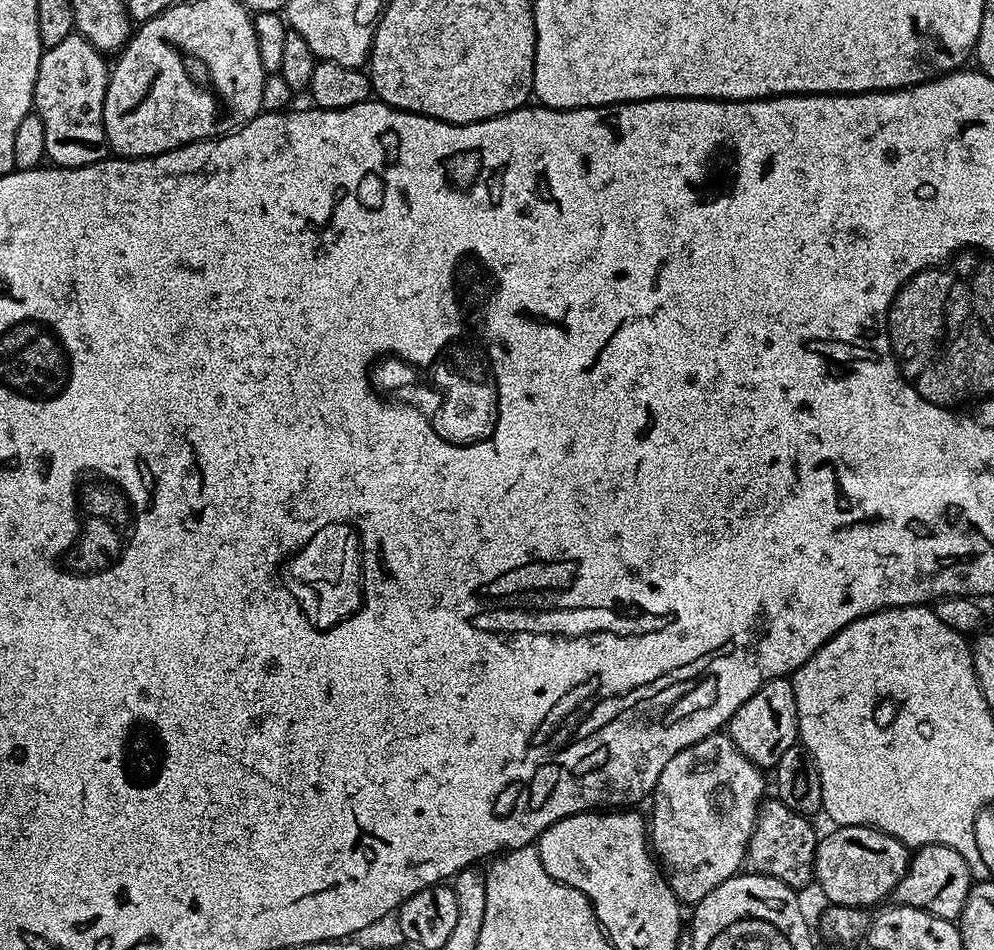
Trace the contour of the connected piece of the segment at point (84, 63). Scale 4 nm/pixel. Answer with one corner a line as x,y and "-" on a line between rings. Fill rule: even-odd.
73,34
67,36
58,46
43,49
38,78
34,86
34,111
42,118
42,126
46,130
45,157
53,165
62,168
81,168
105,159
109,155
108,139
104,133
104,99
110,75
109,65
104,65
105,57
85,36

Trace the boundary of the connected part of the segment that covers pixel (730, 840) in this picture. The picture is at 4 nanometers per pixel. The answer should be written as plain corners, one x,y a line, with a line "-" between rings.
723,731
694,742
666,762
666,770
662,770
650,797
650,848
681,905
694,906
710,890
722,886
722,882
741,871
740,863
743,865
748,855
756,814
766,796
764,776

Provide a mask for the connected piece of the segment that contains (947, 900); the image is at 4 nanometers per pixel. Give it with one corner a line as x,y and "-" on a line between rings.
927,844
911,853
906,874
892,891
891,899
896,904
929,912
943,920
959,921
962,906
966,906
966,894
974,883
972,867
958,850
950,850
950,846

